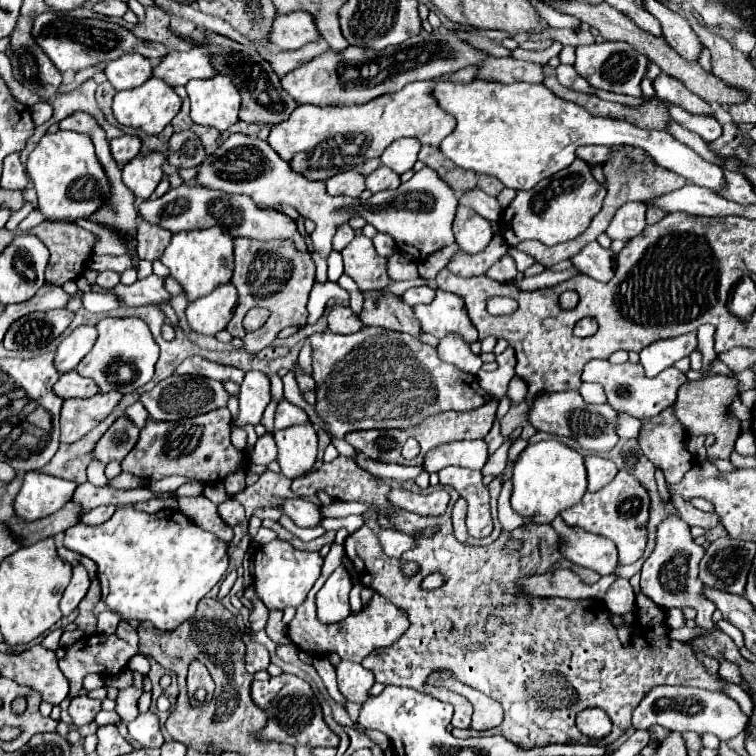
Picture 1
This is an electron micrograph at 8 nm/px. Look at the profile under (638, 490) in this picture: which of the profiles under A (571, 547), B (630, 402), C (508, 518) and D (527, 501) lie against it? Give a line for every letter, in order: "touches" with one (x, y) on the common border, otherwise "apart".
A: touches (588, 531)
B: apart
C: apart
D: touches (573, 504)

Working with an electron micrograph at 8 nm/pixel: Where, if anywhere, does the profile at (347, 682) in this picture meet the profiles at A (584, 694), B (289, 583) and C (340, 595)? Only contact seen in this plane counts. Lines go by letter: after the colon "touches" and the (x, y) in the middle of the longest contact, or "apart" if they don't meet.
A: touches (369, 671)
B: apart
C: apart

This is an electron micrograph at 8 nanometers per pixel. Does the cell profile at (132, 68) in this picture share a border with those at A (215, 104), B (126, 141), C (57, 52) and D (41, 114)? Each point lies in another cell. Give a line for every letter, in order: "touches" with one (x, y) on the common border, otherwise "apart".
A: apart
B: apart
C: touches (133, 52)
D: apart

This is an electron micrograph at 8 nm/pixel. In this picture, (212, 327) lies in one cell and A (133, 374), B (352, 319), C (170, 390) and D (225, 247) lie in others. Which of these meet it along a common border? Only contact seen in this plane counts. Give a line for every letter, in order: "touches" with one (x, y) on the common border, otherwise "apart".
A: apart
B: apart
C: apart
D: touches (210, 291)

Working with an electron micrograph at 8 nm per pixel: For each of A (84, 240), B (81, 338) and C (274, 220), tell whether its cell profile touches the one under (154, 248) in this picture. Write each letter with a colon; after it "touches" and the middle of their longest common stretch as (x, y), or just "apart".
A: apart
B: apart
C: touches (156, 224)

